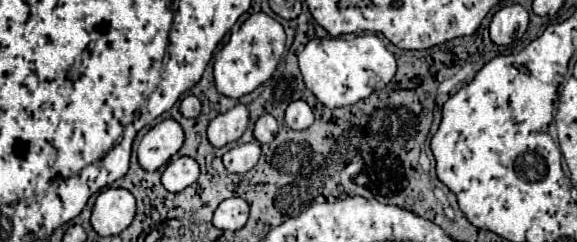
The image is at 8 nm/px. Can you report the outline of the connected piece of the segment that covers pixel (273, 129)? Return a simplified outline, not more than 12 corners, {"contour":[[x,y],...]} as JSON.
{"contour":[[264,114],[254,126],[258,142],[272,142],[278,132],[274,116]]}

